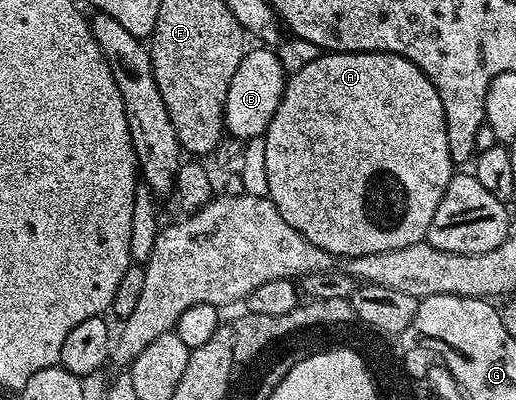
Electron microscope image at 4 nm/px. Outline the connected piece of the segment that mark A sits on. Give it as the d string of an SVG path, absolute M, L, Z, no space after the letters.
M321 53L316 59L309 61L305 69L286 80L281 105L277 105L277 113L273 113L273 121L269 121L267 133L262 138L265 141L265 173L269 173L267 195L277 205L281 217L285 217L285 221L289 221L289 225L297 229L297 233L301 233L310 243L327 251L332 257L352 259L424 242L429 225L433 221L433 213L437 213L437 205L441 205L441 197L453 174L453 164L449 157L447 118L441 105L441 97L437 89L433 89L433 81L429 81L429 77L425 77L425 73L421 73L421 69L411 59L393 53Z

